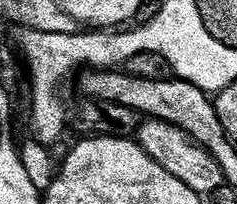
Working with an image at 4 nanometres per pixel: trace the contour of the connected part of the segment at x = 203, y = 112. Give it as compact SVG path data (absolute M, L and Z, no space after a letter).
M87 71L82 74L79 85L83 88L83 97L98 102L108 101L121 107L129 107L134 113L147 119L164 121L175 125L197 142L202 149L214 150L217 122L215 120L214 100L203 89L193 83L170 79L171 81L150 81L147 77L130 77L127 71Z

